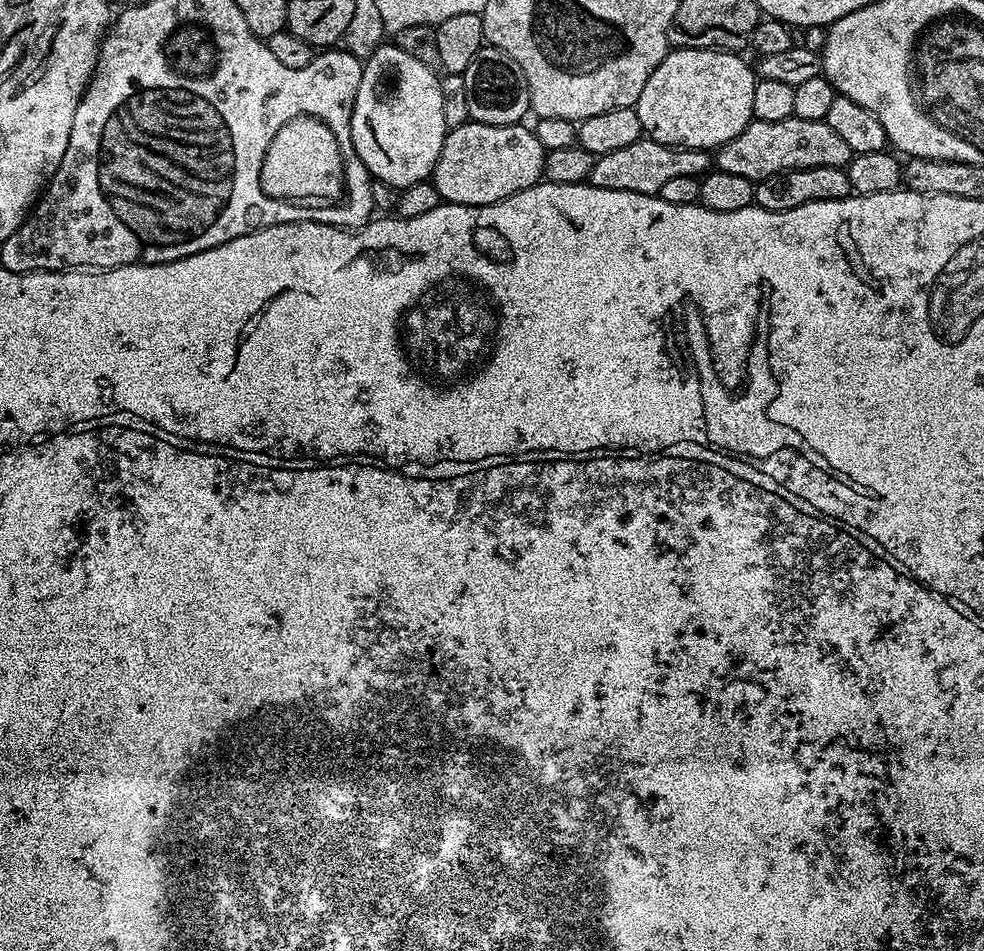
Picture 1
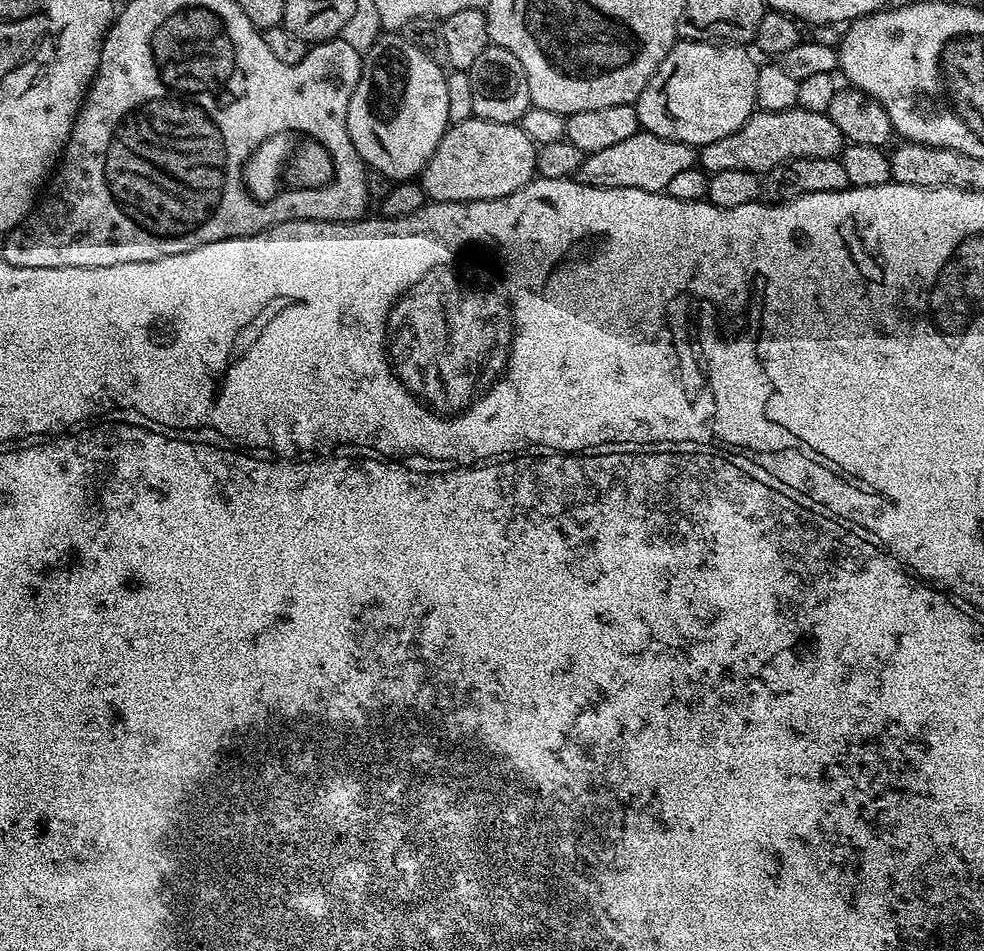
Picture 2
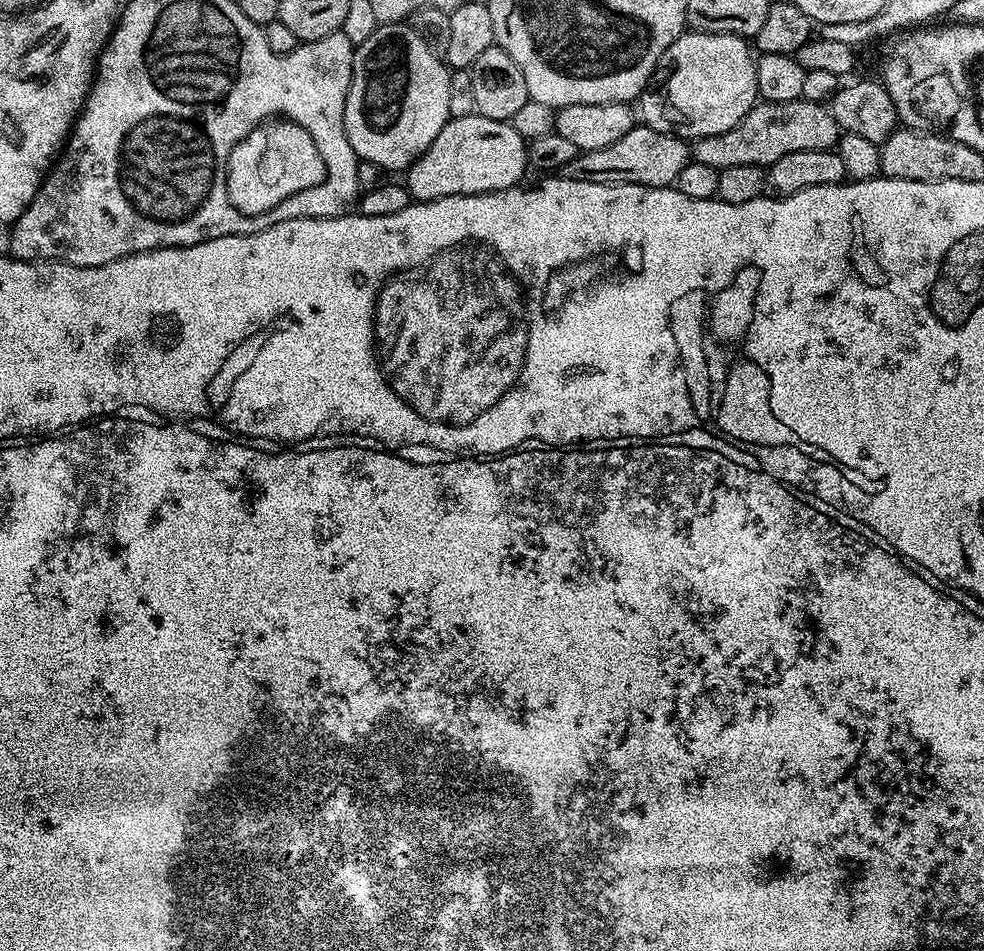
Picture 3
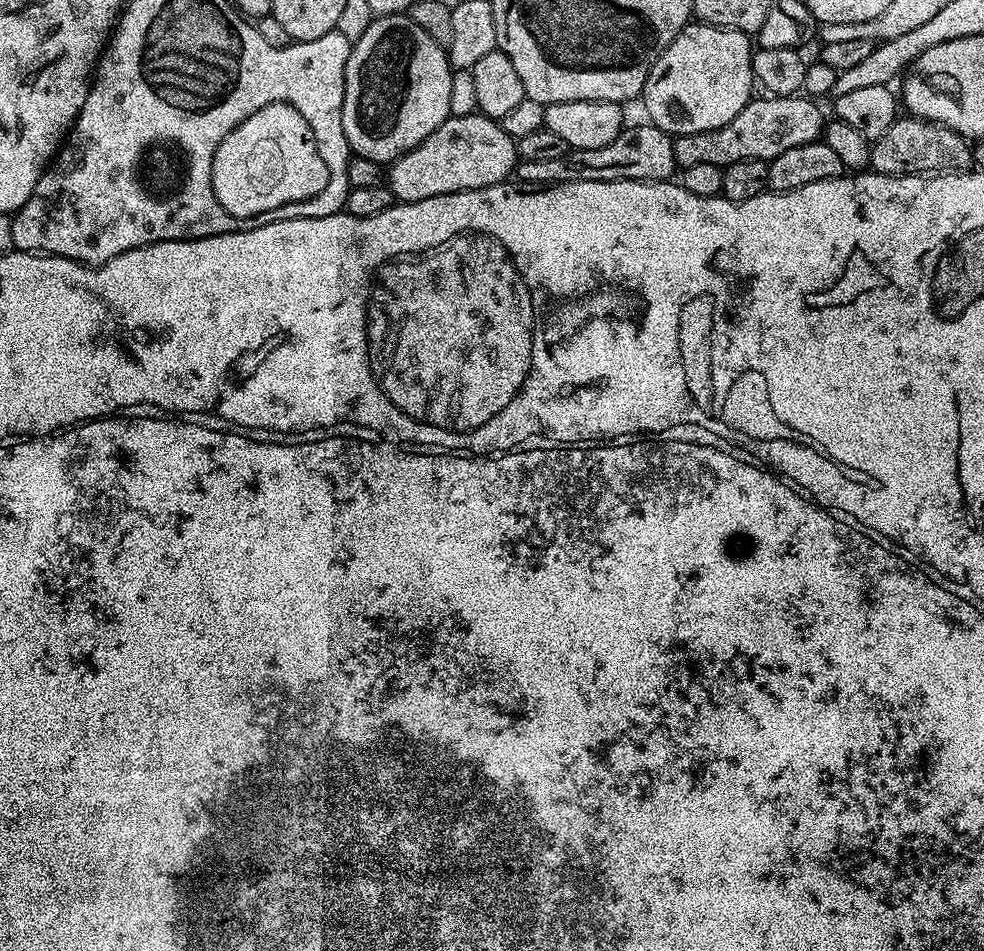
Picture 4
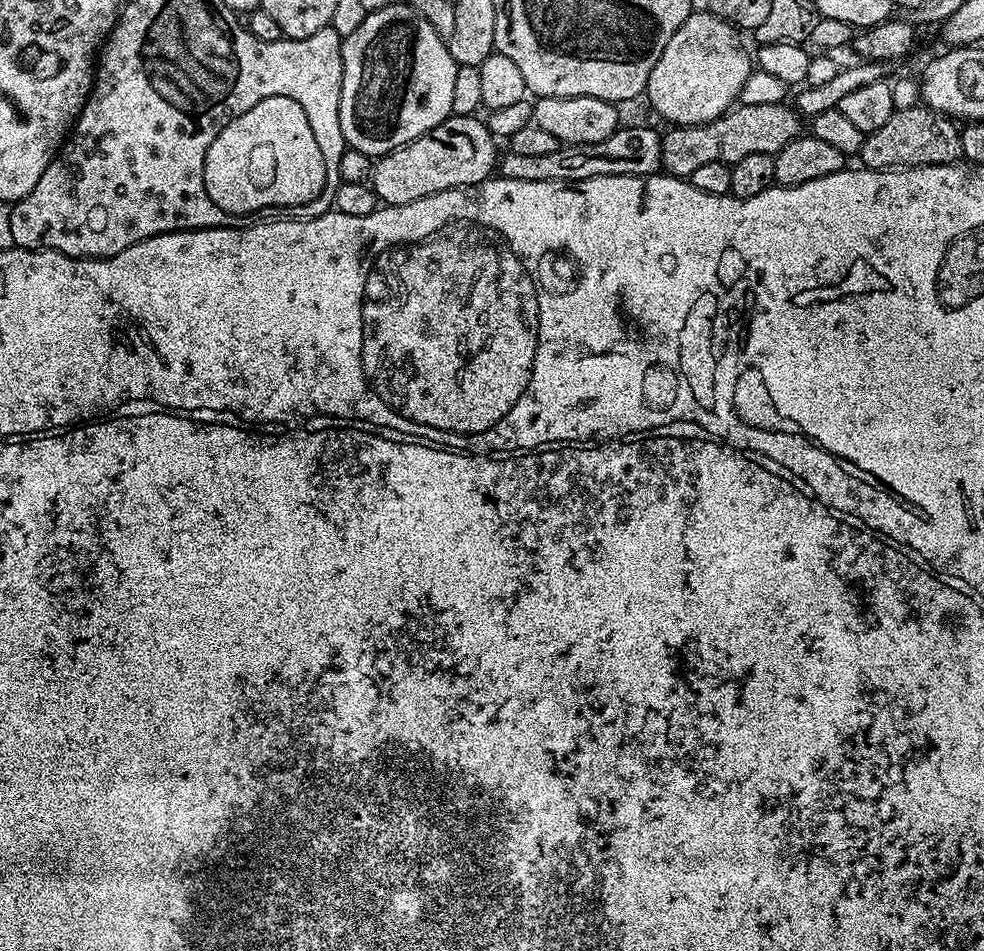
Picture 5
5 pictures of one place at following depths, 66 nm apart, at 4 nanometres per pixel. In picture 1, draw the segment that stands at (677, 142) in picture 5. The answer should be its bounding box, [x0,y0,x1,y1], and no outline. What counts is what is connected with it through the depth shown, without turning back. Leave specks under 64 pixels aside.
[714,116,854,182]

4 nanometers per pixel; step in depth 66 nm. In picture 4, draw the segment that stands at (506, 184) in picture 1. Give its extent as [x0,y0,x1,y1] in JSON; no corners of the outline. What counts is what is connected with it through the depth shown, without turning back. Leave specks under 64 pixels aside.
[386,114,518,204]

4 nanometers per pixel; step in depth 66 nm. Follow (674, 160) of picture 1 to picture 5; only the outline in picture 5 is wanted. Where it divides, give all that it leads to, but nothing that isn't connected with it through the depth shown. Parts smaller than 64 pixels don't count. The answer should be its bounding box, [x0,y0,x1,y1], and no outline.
[498,128,661,182]

